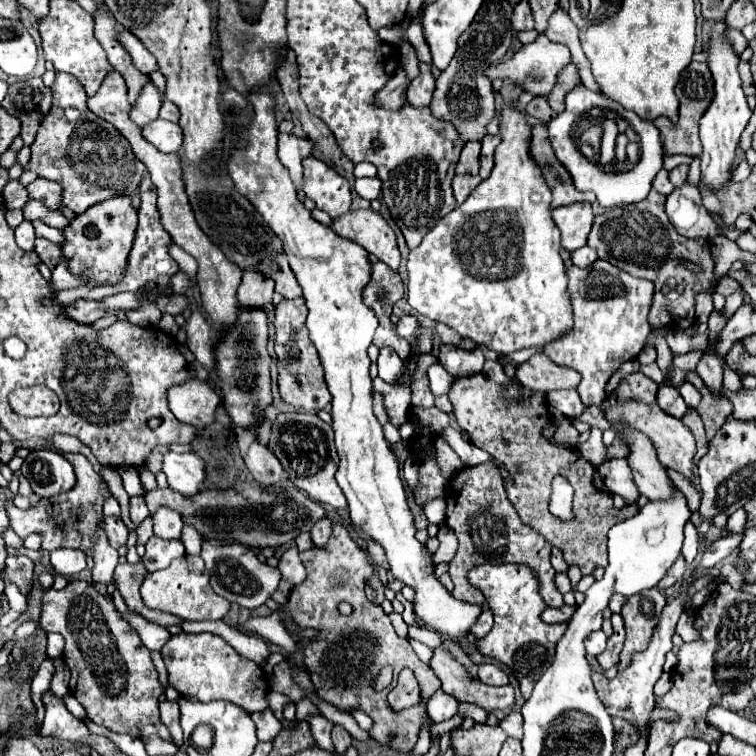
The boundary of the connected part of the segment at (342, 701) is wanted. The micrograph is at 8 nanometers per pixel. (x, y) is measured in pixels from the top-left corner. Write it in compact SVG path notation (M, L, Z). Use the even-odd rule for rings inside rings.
M334 523L332 537L328 539L326 547L320 549L314 547L310 551L302 551L300 559L308 575L300 585L292 589L288 603L284 605L284 611L302 629L314 627L320 631L320 635L304 649L306 655L304 663L308 667L318 697L336 705L342 711L350 711L350 707L362 707L362 711L374 721L370 729L374 741L386 743L398 751L410 751L416 743L422 719L426 717L426 709L418 705L418 707L392 713L386 695L396 685L396 677L404 667L410 667L414 671L422 689L422 701L428 701L430 689L438 689L440 681L436 679L432 669L426 667L416 657L410 643L396 635L382 607L376 607L366 599L364 587L366 581L374 575L374 569L368 563L368 555L358 543L350 539L344 525ZM340 601L348 601L354 607L352 615L344 617L338 613ZM384 665L394 667L394 683L388 689L376 693L372 691L372 679Z

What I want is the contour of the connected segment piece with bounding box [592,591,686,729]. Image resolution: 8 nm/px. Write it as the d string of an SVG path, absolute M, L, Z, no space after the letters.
M684 591L674 599L670 601L664 611L662 611L662 617L654 629L654 635L652 635L652 641L648 643L648 647L644 651L638 651L634 653L630 665L618 673L614 679L608 679L604 673L598 673L598 671L592 671L592 681L594 681L594 687L602 699L602 703L606 705L608 709L608 715L610 717L620 717L630 721L634 727L644 727L648 723L648 717L650 717L650 711L654 709L656 705L656 697L652 693L652 687L654 683L658 681L658 677L662 675L662 665L664 665L664 655L672 649L672 633L674 633L674 627L678 623L678 617L682 615L682 603L684 603Z

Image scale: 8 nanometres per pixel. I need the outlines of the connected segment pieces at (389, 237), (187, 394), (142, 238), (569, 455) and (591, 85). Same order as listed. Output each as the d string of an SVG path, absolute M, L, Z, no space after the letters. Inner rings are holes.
M368 209L346 211L344 215L332 219L330 225L338 235L348 237L362 245L368 253L376 255L390 269L398 269L400 251L396 245L396 237L392 227L382 219L380 213Z
M188 379L184 385L172 385L168 389L168 405L176 419L192 427L206 427L214 421L220 395L200 379Z
M150 177L142 179L138 191L140 191L142 205L138 209L138 229L136 229L132 251L128 255L128 265L126 265L124 277L116 285L90 287L90 291L88 291L88 287L84 287L84 299L94 301L94 299L104 299L104 297L110 297L110 295L116 295L116 293L124 293L124 291L138 291L148 281L168 281L178 271L176 261L168 255L168 245L170 245L172 239L164 231L164 227L160 225L160 215L158 215L158 209L156 209L156 189L154 189Z
M482 373L454 379L448 399L454 407L458 425L468 433L470 441L494 455L500 463L506 465L514 481L504 479L506 493L530 529L542 533L542 537L558 547L568 565L578 563L582 575L590 575L596 567L606 567L606 535L612 525L634 517L638 507L614 509L612 493L600 479L596 467L588 463L580 451L566 447L552 447L542 435L544 427L550 423L550 413L546 405L544 391L530 391L526 401L506 401L504 387L486 379ZM556 475L564 475L574 487L574 519L560 521L548 511L550 499L550 481Z
M562 9L554 11L552 17L548 19L546 35L548 35L550 41L564 43L564 45L570 49L570 53L572 53L572 63L576 65L582 83L588 85L588 89L592 89L594 93L602 93L602 89L596 85L596 81L594 81L594 77L592 77L590 65L588 65L588 57L584 57L584 51L582 51L582 47L580 47L580 43L578 43L578 29L576 29L574 21L570 19L570 15L564 13Z

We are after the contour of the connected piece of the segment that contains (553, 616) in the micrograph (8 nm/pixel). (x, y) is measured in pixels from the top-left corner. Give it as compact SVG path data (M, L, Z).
M564 605L562 609L544 609L544 613L540 615L542 617L542 621L544 623L564 623L564 621L570 621L570 617L572 617L572 613L574 613L576 609L574 607L568 607L568 605Z

